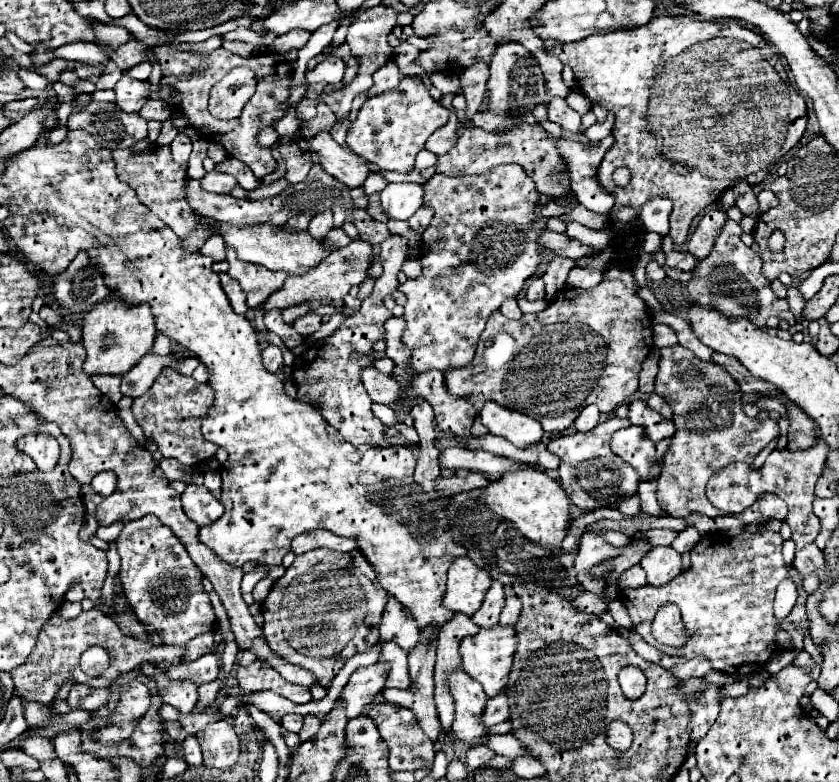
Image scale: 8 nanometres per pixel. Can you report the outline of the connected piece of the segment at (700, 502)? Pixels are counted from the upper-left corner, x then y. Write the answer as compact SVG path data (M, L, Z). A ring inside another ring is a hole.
M682 345L672 347L660 347L656 349L660 353L658 359L658 377L656 377L656 393L662 395L672 411L674 411L674 425L676 433L672 437L672 445L664 455L664 467L658 477L658 503L666 515L672 517L686 517L690 511L718 517L720 509L716 509L708 497L706 497L706 483L716 471L722 471L724 467L732 463L752 463L754 457L780 433L780 427L776 421L756 421L742 411L742 395L736 381L728 375L724 367L712 363L712 361L700 361L694 357L688 349Z

